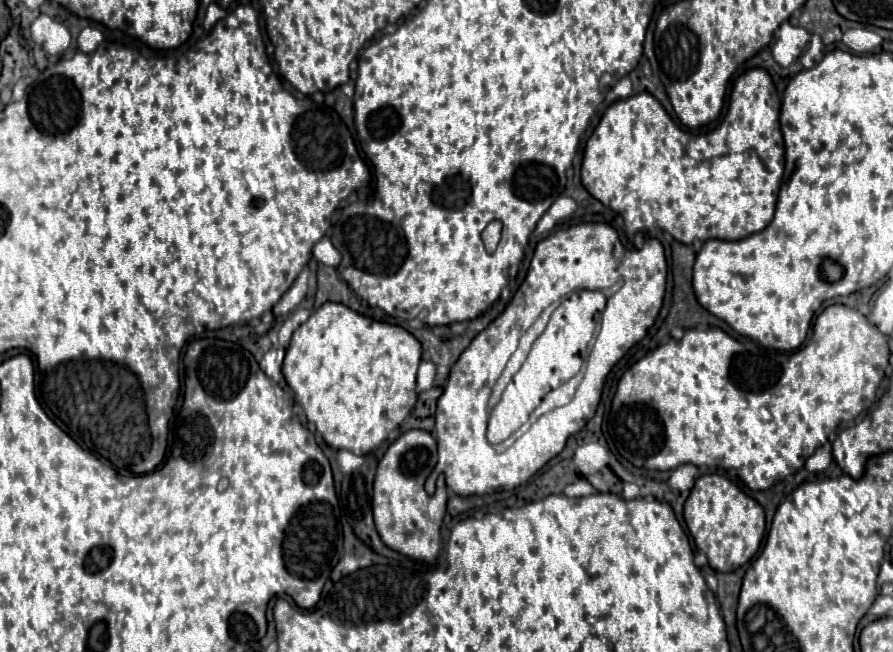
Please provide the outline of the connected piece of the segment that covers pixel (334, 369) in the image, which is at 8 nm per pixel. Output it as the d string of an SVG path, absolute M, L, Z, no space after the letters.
M325 302L305 324L293 332L283 362L283 374L307 420L317 426L317 432L325 438L325 442L337 450L345 448L365 456L379 448L387 440L389 432L395 430L413 410L417 402L415 378L419 362L421 344L407 330L365 318L345 304Z

